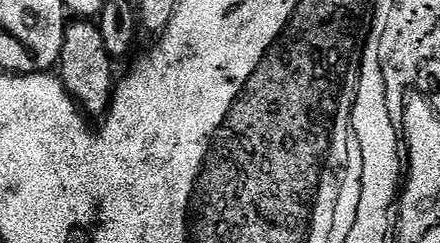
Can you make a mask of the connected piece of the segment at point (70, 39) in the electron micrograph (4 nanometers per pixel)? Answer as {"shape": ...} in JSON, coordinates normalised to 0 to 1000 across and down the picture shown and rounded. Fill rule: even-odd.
{"shape":[[[164,82],[145,111],[145,160],[141,165],[141,214],[132,259],[132,317],[145,342],[166,420],[202,490],[227,494],[245,465],[245,440],[255,428],[259,383],[259,321],[255,337],[255,272],[259,247],[241,214],[241,177],[232,165],[232,132],[225,103],[209,82]]]}

